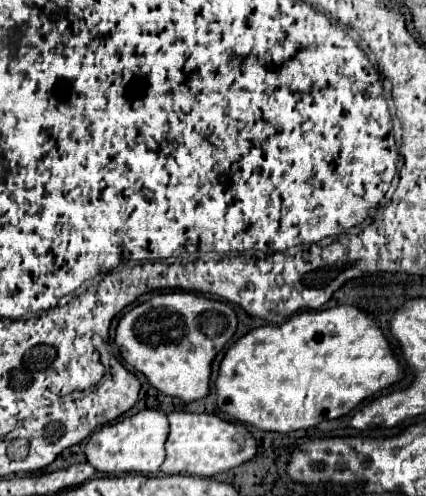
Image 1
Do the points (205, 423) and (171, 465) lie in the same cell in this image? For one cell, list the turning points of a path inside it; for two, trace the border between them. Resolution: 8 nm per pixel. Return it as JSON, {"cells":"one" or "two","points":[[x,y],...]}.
{"cells":"one","points":[[186,447]]}

